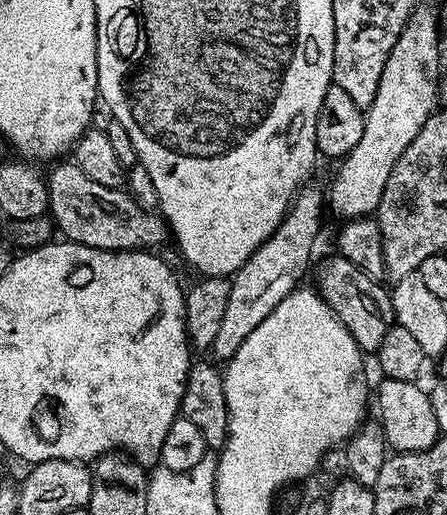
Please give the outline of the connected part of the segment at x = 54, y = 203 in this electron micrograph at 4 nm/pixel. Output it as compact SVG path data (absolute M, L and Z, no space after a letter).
M60 161L55 164L52 172L47 172L48 211L55 230L60 231L65 240L70 243L81 243L103 251L134 251L137 249L160 249L164 242L169 242L170 232L168 220L155 210L138 205L127 190L118 187L98 185L98 181L90 181L82 169L78 169L75 161Z

